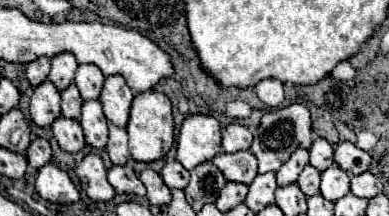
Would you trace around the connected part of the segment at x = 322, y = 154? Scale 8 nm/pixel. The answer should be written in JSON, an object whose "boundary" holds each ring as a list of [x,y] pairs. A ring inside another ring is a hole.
{"boundary":[[[321,137],[317,141],[313,141],[313,147],[309,149],[309,155],[311,155],[309,163],[319,171],[325,171],[333,165],[333,145],[327,143]]]}

